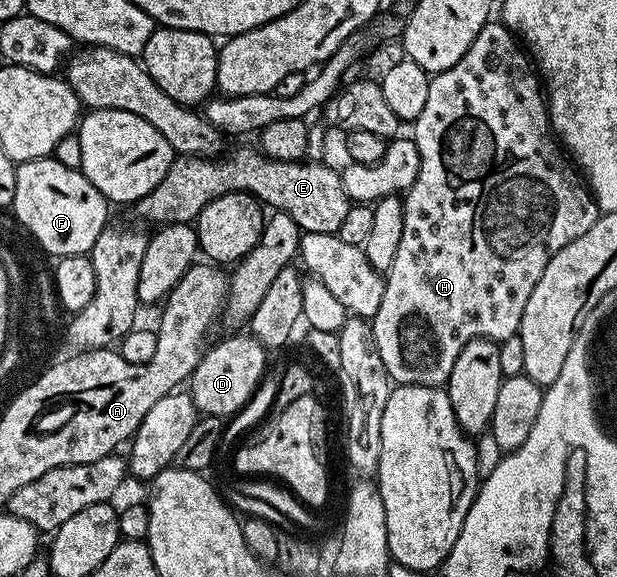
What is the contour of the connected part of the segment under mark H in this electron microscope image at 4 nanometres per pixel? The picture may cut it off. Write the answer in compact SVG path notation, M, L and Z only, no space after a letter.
M500 20L486 22L484 28L480 28L476 40L472 40L468 52L464 52L464 56L460 56L460 60L456 60L452 68L431 77L424 112L420 112L420 116L414 119L412 129L414 143L420 152L420 172L402 198L404 233L400 235L396 257L392 260L390 269L385 271L384 296L380 300L380 308L376 308L372 325L376 348L380 348L380 360L384 360L384 368L391 383L400 386L445 387L450 380L452 364L456 364L456 356L460 356L464 344L474 338L489 338L490 341L501 344L508 340L508 336L517 334L520 320L524 316L524 304L528 304L532 288L536 288L540 276L544 276L548 260L552 260L552 256L556 256L556 252L560 252L564 244L572 244L576 236L584 236L584 232L588 232L588 228L596 224L600 211L593 194L584 185L571 159L564 153L554 127L550 125L548 99L531 59L520 49L520 42L514 31L509 30Z

